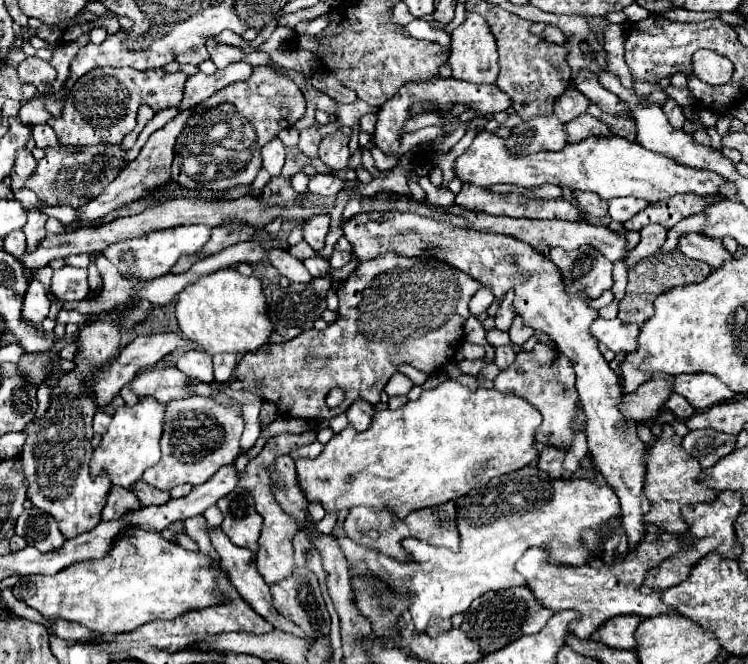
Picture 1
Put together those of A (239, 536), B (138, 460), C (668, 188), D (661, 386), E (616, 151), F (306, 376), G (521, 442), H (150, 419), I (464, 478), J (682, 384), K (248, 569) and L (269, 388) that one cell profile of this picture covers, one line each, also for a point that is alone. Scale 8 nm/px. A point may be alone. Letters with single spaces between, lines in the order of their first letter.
A
B H
C E
D
F L
G I
J
K

